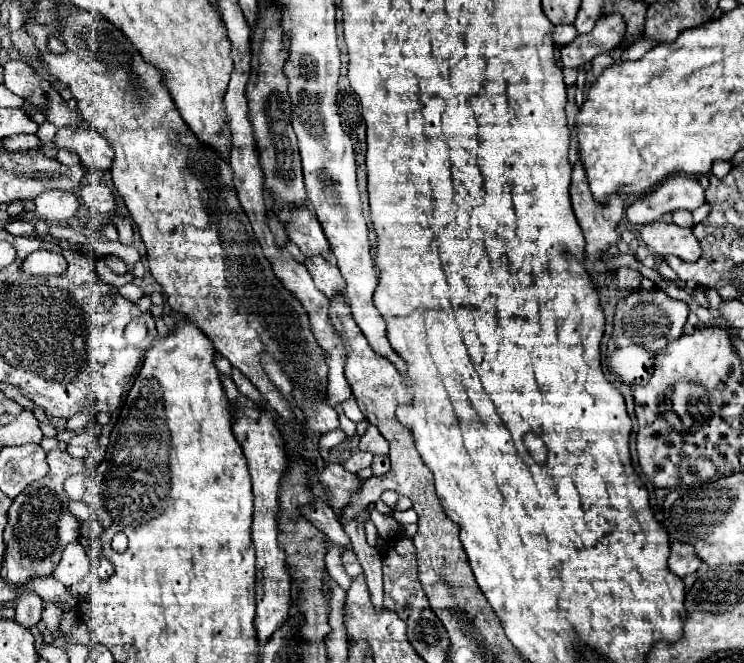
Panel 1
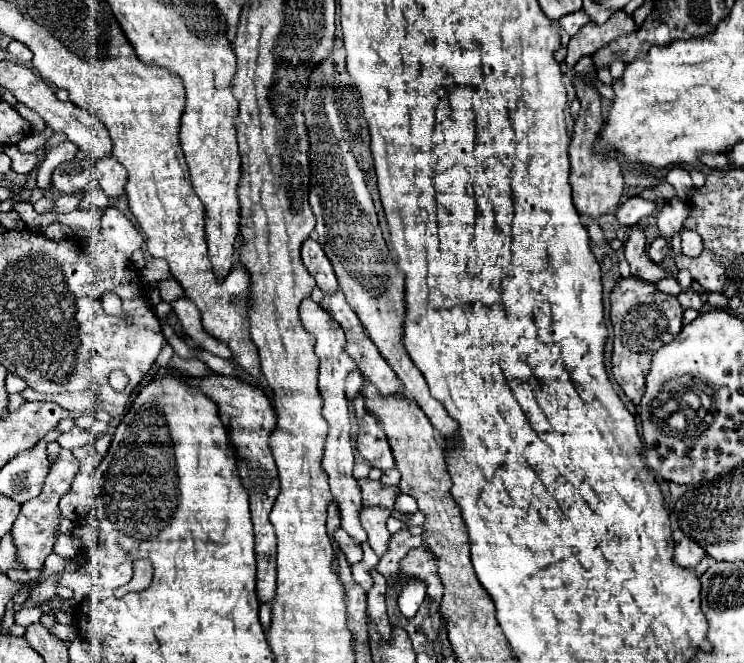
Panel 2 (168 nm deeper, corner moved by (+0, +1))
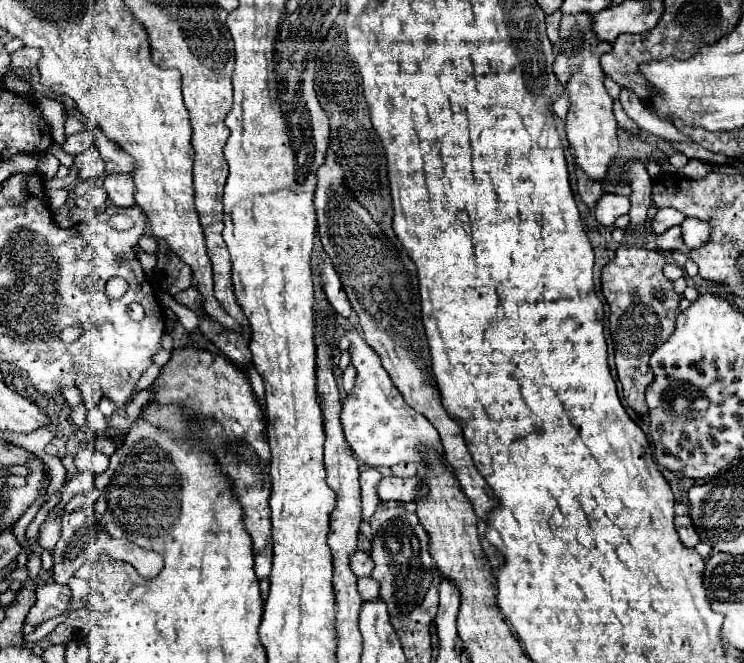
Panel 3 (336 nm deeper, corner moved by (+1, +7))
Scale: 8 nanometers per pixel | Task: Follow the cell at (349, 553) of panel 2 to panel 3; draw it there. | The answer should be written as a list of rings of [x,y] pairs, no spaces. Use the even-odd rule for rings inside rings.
[[[357,550],[351,556],[351,570],[355,572],[355,576],[371,576],[371,570],[373,570],[371,556],[363,550]]]

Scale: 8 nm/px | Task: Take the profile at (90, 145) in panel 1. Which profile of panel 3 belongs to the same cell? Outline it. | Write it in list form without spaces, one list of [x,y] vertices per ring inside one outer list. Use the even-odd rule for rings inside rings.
[[[109,174],[103,180],[103,188],[115,206],[133,206],[135,204],[135,184],[133,184],[131,176]]]

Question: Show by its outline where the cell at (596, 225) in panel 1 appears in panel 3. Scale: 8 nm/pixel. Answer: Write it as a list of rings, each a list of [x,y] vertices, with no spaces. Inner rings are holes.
[[[587,12],[581,14],[563,14],[559,24],[559,42],[553,44],[553,72],[563,84],[569,110],[565,118],[567,140],[575,150],[575,164],[589,174],[591,180],[603,180],[607,176],[609,164],[617,160],[619,142],[617,142],[617,122],[611,112],[613,100],[607,94],[603,80],[605,74],[599,66],[599,58],[607,54],[613,46],[609,42],[599,40],[593,32],[593,16]]]

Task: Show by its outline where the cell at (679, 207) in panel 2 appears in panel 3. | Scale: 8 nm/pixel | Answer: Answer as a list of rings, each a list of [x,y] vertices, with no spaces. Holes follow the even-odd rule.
[[[661,208],[661,210],[657,212],[657,216],[653,218],[653,222],[651,222],[651,230],[653,230],[655,234],[663,234],[665,230],[681,224],[683,220],[685,220],[685,214],[683,214],[683,212],[673,210],[673,208]]]

